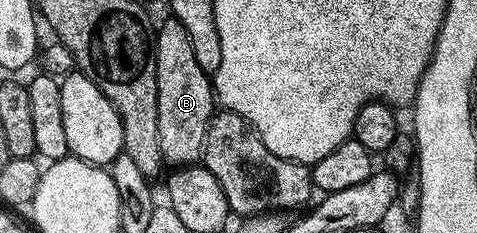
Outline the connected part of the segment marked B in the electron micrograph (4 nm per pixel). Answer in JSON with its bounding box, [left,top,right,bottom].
[154,17,214,167]

